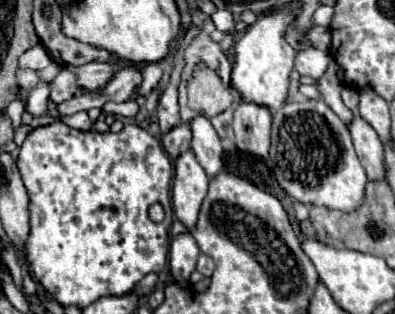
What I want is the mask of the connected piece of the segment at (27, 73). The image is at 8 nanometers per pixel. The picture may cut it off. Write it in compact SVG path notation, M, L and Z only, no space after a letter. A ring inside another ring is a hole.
M18 69L18 71L16 71L16 81L18 81L18 85L20 85L22 89L26 89L26 91L32 91L32 89L40 83L36 71L32 71L32 69Z

